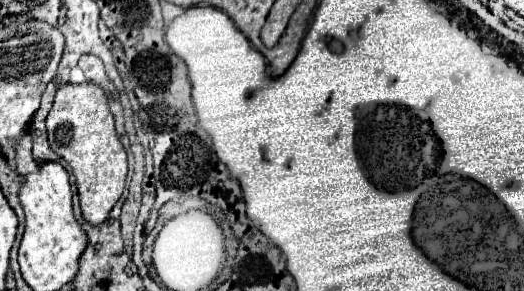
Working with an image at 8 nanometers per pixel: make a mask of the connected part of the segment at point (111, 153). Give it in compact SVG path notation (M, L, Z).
M89 81L61 85L47 117L47 135L51 149L73 169L85 221L91 225L103 223L113 205L121 199L127 179L127 153L115 133L115 121L105 91Z

